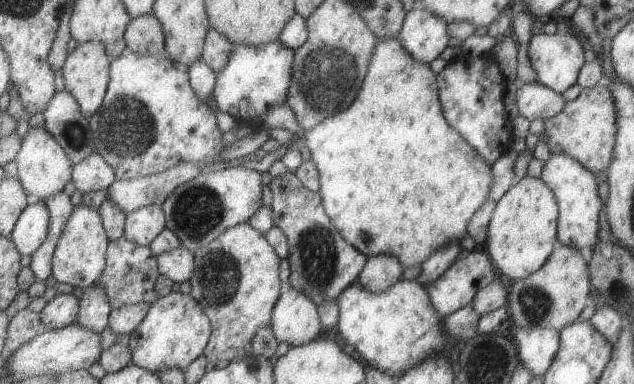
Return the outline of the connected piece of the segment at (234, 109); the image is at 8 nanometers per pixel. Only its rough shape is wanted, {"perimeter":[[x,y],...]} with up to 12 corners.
{"perimeter":[[236,44],[213,99],[235,120],[285,103],[294,50]]}

